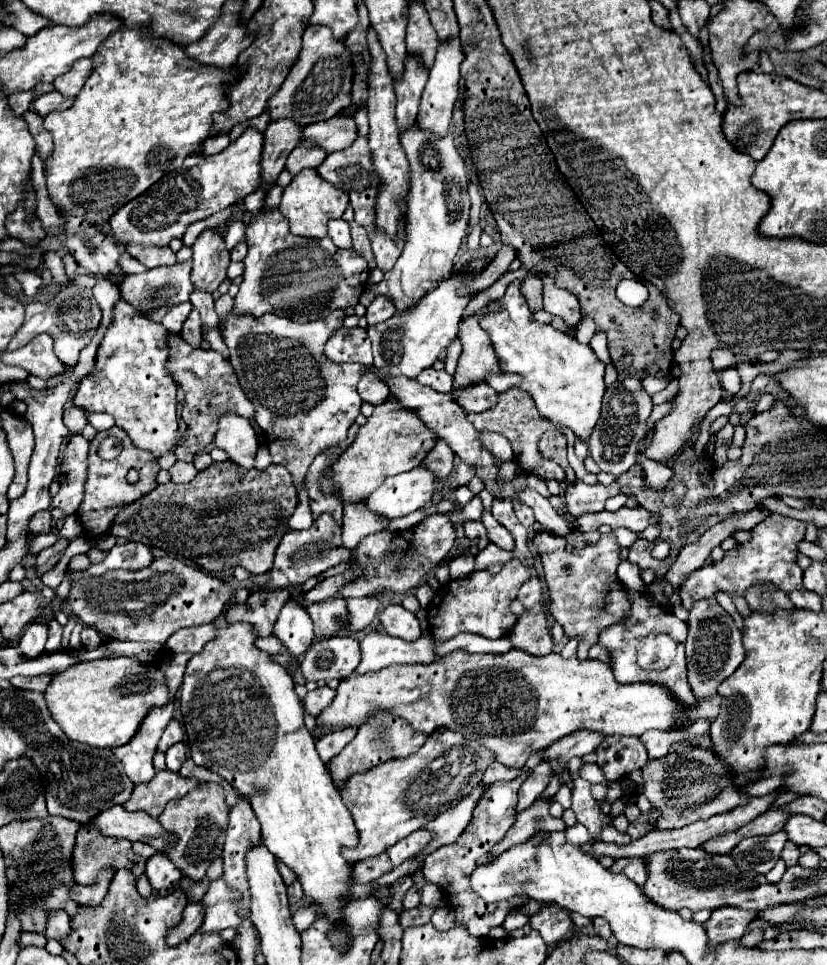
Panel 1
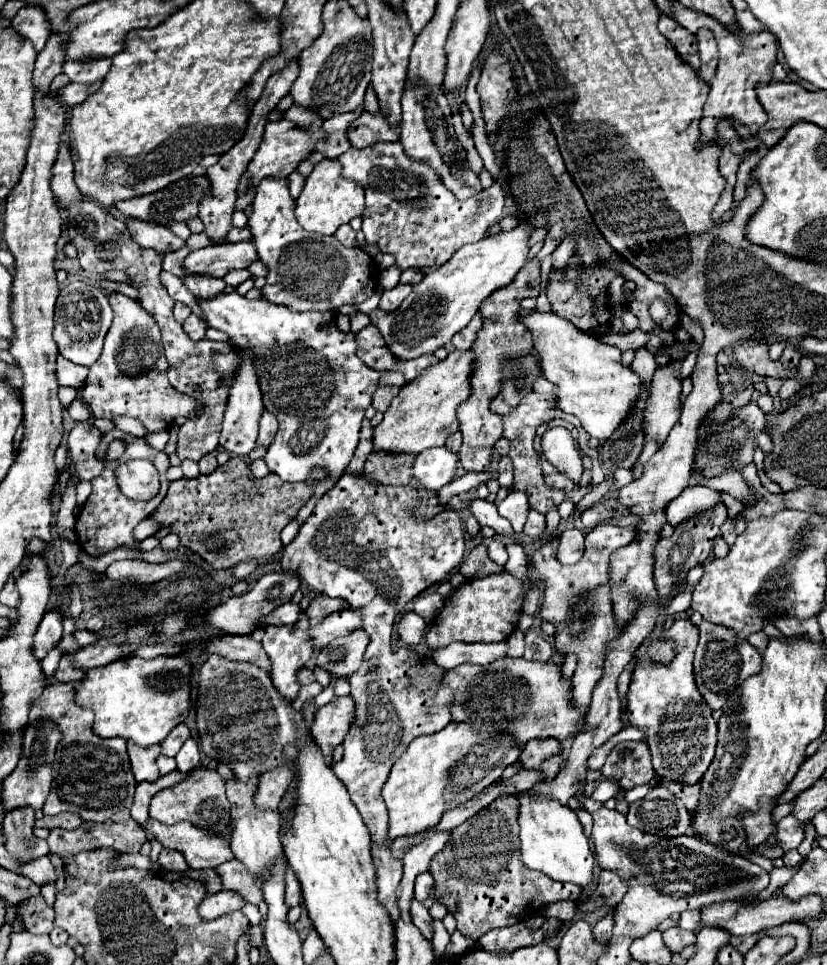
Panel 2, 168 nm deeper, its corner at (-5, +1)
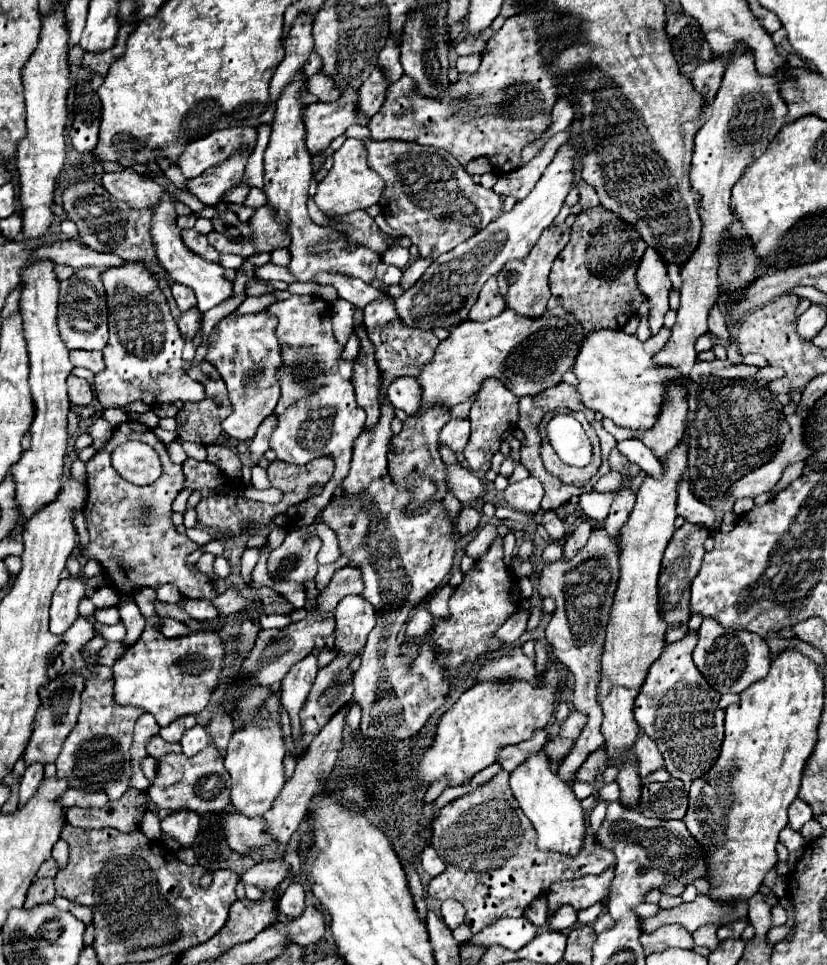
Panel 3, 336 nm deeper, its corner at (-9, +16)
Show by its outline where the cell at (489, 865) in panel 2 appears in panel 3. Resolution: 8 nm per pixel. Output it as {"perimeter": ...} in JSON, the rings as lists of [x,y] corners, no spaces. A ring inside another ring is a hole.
{"perimeter":[[[503,770],[495,774],[489,782],[479,786],[477,790],[441,808],[439,816],[433,820],[433,826],[431,826],[431,846],[445,860],[447,868],[445,872],[441,872],[439,876],[431,880],[431,884],[427,886],[427,892],[437,900],[447,900],[447,898],[459,900],[467,908],[465,924],[471,928],[471,932],[481,932],[487,924],[493,924],[499,918],[521,918],[525,910],[531,906],[531,902],[547,894],[549,886],[559,880],[575,880],[587,874],[605,872],[607,868],[615,866],[615,854],[599,846],[597,840],[589,834],[585,836],[579,856],[563,856],[559,852],[539,850],[537,832],[533,824],[527,820],[527,816],[523,814],[523,810],[519,808],[519,802],[515,800],[509,788],[509,772],[503,772]]]}

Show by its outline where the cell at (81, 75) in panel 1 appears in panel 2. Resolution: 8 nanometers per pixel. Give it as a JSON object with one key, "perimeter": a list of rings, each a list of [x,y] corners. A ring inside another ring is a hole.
{"perimeter":[[[97,59],[95,63],[65,63],[63,65],[63,73],[71,79],[71,83],[83,83],[83,85],[91,85],[99,79],[103,79],[107,75],[111,67],[111,59]]]}

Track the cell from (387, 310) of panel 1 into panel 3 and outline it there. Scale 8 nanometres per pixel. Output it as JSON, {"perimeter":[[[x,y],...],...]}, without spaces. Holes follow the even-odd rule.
{"perimeter":[[[417,258],[417,260],[413,260],[413,262],[403,270],[401,286],[403,286],[405,290],[409,290],[409,288],[423,276],[423,272],[431,266],[431,262],[433,262],[433,258]]]}

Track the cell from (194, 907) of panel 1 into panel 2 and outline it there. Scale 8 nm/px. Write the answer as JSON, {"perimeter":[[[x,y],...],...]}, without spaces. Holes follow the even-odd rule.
{"perimeter":[[[219,891],[215,895],[209,895],[199,905],[199,915],[205,921],[213,921],[221,915],[227,915],[231,911],[237,911],[243,907],[243,897],[233,891]]]}

